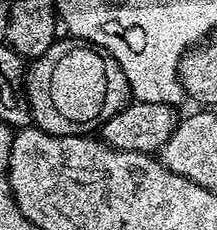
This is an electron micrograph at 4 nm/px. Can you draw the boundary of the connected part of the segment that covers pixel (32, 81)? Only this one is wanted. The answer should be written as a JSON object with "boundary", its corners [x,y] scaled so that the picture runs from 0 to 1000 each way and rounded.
{"boundary":[[[249,178],[235,213],[198,230],[184,270],[244,274],[212,300],[212,343],[189,330],[171,283],[138,287],[115,317],[111,409],[138,487],[207,483],[226,448],[281,517],[184,522],[194,570],[240,570],[249,587],[364,587],[442,574],[530,491],[548,491],[604,443],[585,335],[525,257],[461,230],[447,209],[406,196],[313,204],[286,178]]]}

